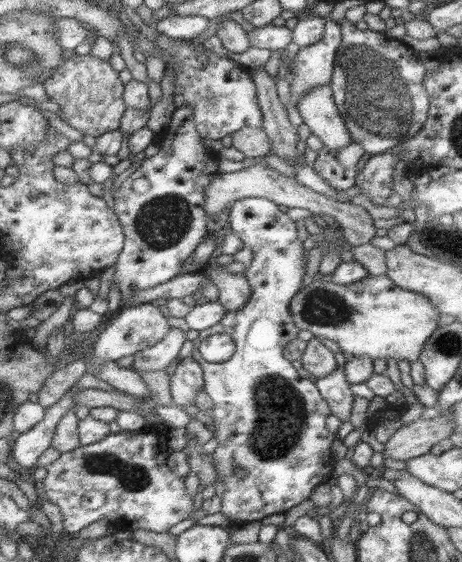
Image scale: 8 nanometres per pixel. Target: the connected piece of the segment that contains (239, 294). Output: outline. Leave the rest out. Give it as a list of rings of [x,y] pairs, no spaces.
[[[212,263],[204,271],[218,289],[217,301],[226,311],[238,310],[249,299],[251,290],[242,273],[230,273],[222,265]]]

